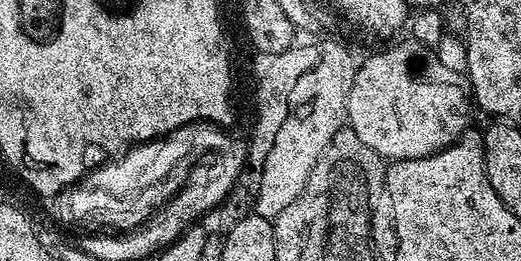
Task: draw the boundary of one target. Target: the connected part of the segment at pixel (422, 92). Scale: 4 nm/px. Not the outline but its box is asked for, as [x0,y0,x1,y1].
[347,42,475,162]

